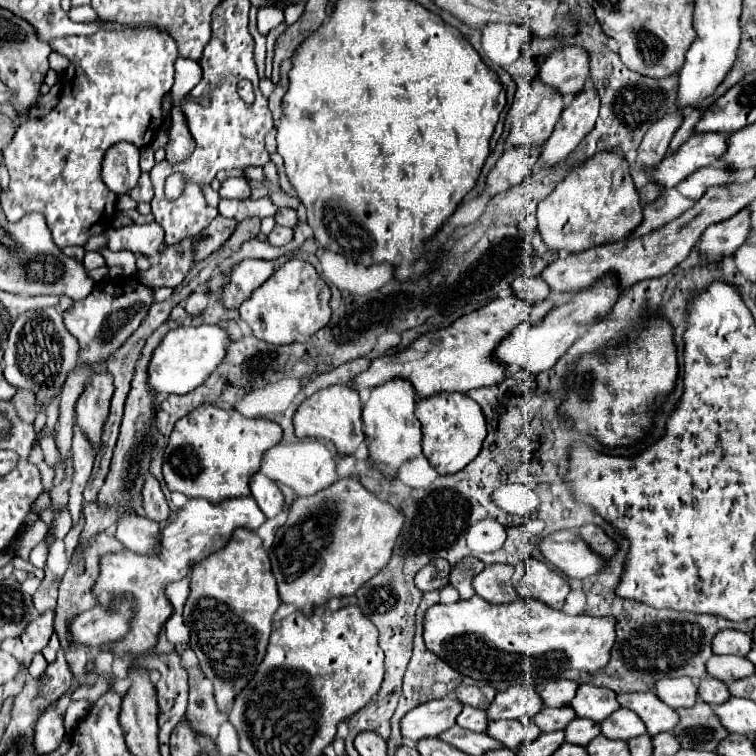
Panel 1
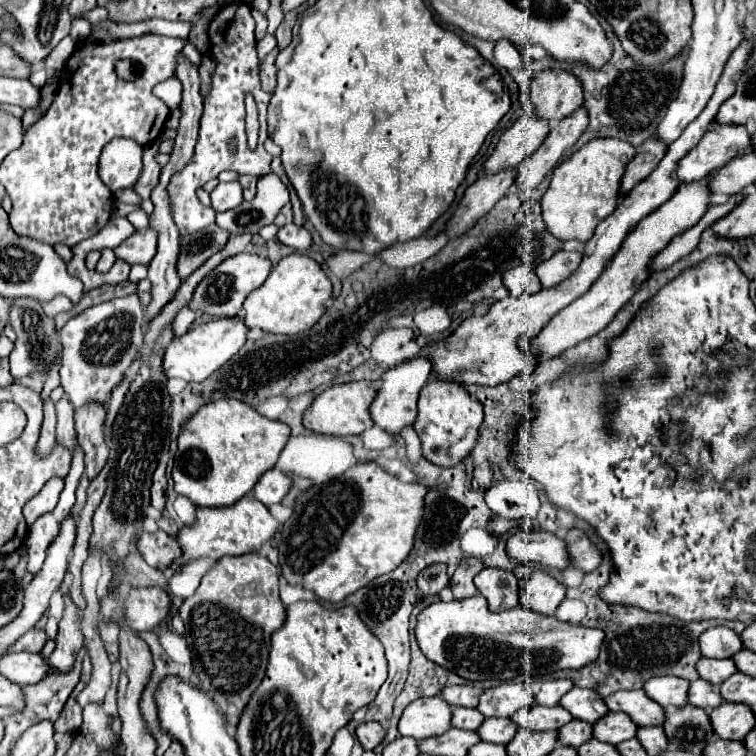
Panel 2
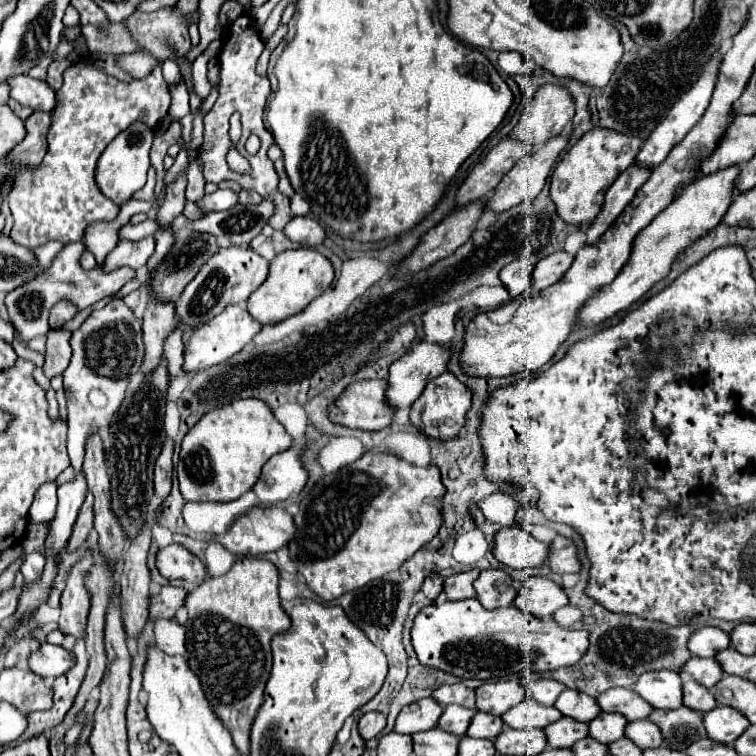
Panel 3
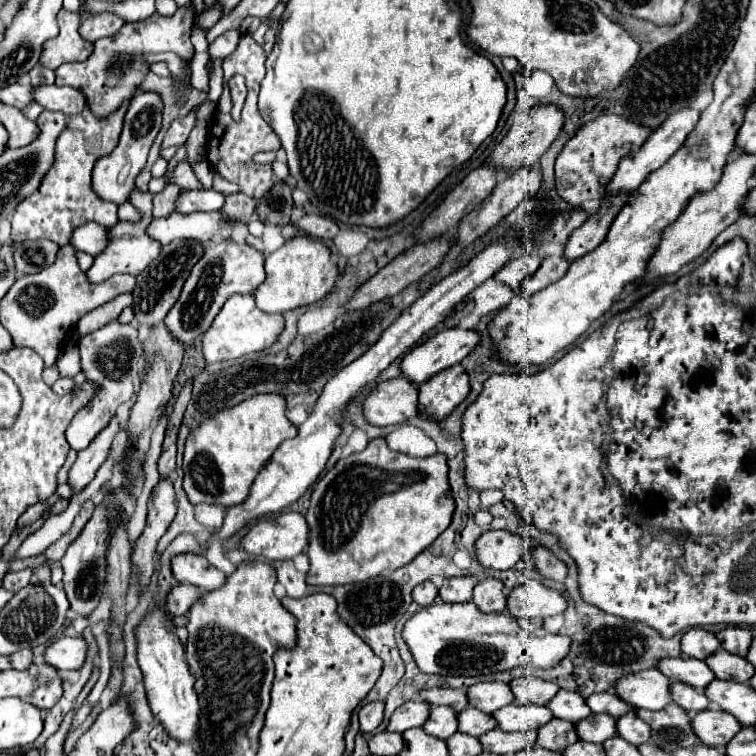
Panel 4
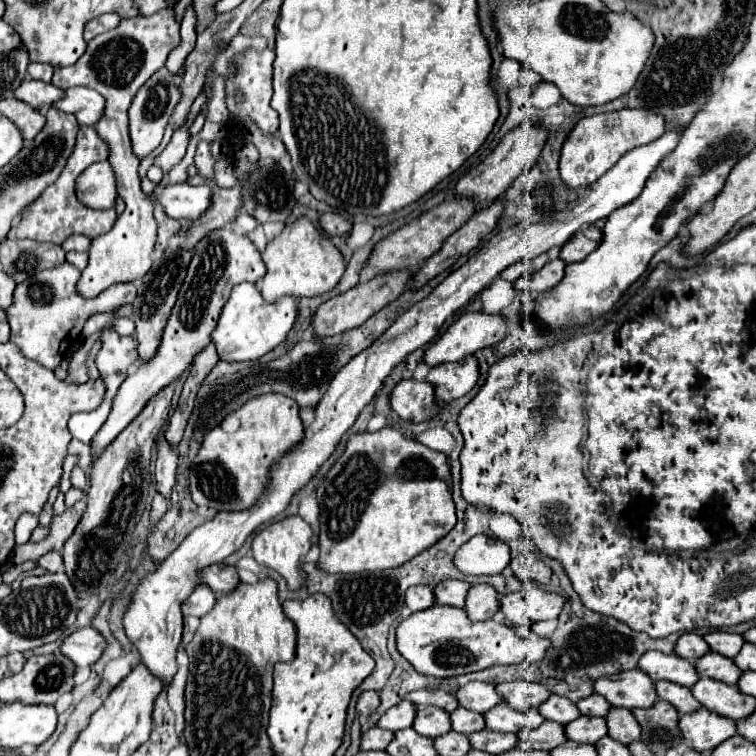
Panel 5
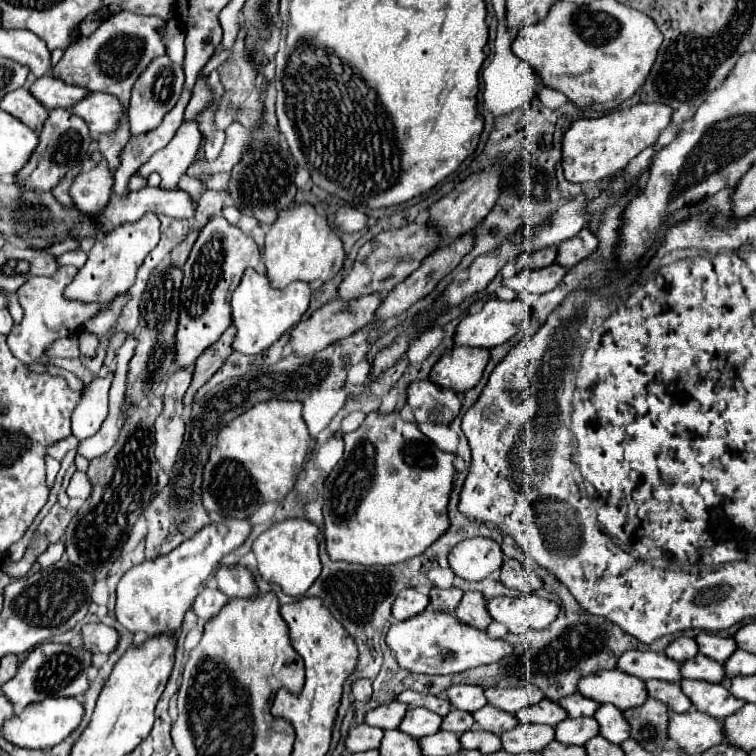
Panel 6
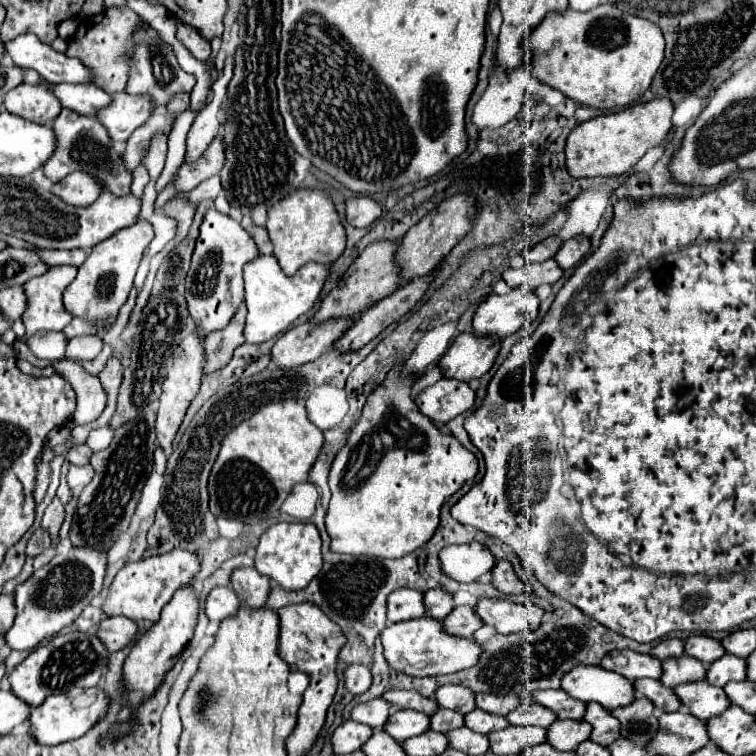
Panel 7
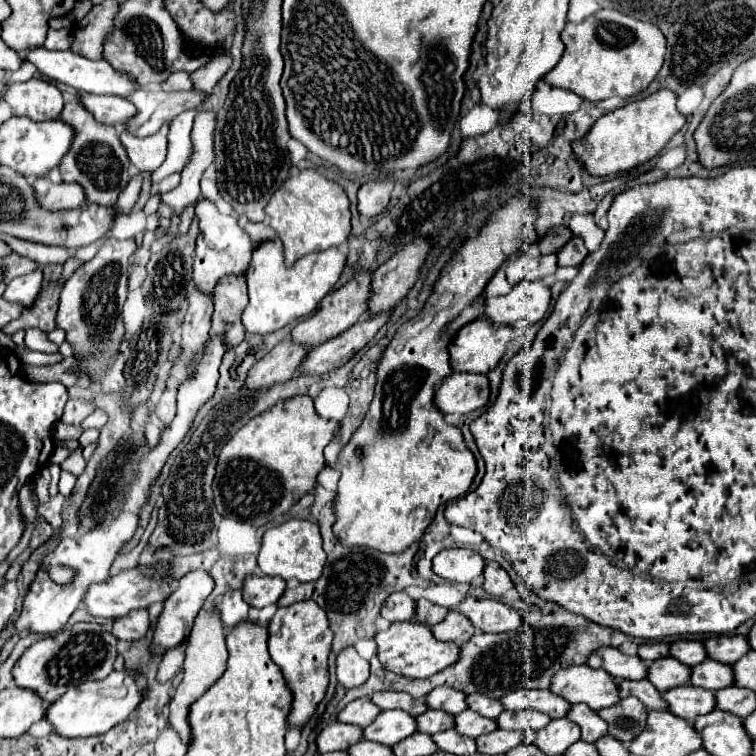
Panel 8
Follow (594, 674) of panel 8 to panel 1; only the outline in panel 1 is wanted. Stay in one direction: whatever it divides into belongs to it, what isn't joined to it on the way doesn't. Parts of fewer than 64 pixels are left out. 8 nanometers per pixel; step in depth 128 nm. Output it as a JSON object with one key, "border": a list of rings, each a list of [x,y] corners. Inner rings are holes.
{"border":[[[664,678],[656,684],[656,696],[670,708],[678,710],[696,704],[698,688],[692,678]]]}

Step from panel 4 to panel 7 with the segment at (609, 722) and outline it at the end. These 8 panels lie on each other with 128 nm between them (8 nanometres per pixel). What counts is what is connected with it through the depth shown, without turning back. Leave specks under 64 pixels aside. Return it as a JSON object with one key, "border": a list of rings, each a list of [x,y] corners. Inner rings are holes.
{"border":[[[558,720],[548,728],[546,742],[556,750],[576,750],[580,742],[588,740],[592,726],[584,720]]]}

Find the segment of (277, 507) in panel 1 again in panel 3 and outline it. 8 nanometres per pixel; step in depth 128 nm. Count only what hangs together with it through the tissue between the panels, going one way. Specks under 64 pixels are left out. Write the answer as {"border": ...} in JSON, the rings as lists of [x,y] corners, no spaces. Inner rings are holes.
{"border":[[[290,448],[266,462],[252,490],[260,498],[260,504],[270,506],[300,494],[306,484],[306,478],[308,476],[300,464],[300,456]]]}

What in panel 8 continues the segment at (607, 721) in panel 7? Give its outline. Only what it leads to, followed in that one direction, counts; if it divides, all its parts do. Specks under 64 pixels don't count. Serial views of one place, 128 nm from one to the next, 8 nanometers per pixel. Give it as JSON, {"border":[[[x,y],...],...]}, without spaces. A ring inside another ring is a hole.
{"border":[[[574,704],[568,718],[582,728],[582,740],[596,742],[608,732],[608,724],[586,704]]]}

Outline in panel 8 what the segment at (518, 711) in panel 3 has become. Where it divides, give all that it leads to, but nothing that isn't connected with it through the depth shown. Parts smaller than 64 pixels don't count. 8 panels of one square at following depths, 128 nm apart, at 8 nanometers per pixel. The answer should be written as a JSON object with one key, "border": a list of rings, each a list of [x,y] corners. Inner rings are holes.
{"border":[[[464,710],[462,714],[456,714],[454,720],[456,720],[456,730],[470,738],[478,738],[478,736],[494,732],[498,728],[496,720],[488,720],[474,710]]]}

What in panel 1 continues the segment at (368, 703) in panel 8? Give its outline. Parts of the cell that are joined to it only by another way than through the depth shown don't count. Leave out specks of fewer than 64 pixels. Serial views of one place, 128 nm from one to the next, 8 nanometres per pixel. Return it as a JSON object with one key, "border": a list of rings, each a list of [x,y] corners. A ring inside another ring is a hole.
{"border":[[[454,696],[420,704],[402,718],[402,736],[412,740],[438,736],[456,724],[456,716],[462,712],[462,708],[464,704]]]}

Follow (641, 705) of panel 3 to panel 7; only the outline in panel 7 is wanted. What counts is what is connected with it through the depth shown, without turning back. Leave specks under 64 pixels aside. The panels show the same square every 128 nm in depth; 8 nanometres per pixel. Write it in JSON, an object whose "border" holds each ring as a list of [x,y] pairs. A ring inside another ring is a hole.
{"border":[[[532,690],[528,692],[532,702],[548,706],[558,714],[558,718],[572,718],[582,720],[586,714],[586,702],[572,698],[564,690]]]}

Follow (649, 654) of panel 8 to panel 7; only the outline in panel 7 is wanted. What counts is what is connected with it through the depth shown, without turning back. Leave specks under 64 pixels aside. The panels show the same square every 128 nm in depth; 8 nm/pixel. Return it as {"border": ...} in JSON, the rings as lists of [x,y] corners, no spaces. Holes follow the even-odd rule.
{"border":[[[666,638],[650,654],[662,662],[668,658],[680,658],[684,654],[684,642],[680,638]]]}

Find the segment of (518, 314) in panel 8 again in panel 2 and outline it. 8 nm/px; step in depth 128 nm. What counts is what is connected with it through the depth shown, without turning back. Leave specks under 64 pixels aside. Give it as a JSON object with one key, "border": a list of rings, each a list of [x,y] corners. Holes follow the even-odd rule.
{"border":[[[426,358],[420,360],[410,360],[410,362],[402,362],[396,368],[388,370],[382,376],[382,386],[376,392],[376,398],[370,404],[370,416],[372,422],[376,426],[380,426],[384,432],[388,432],[392,438],[402,436],[404,428],[414,426],[416,420],[416,400],[418,400],[418,392],[424,386],[424,382],[430,376],[430,362]]]}

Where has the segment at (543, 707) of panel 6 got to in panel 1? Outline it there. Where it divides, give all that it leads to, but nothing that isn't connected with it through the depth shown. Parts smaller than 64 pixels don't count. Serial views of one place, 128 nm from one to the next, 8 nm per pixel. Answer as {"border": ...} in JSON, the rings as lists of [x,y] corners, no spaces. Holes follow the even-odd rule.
{"border":[[[582,684],[570,706],[576,710],[580,718],[590,718],[596,722],[602,722],[604,718],[608,718],[612,712],[620,708],[614,690],[592,686],[592,684]]]}

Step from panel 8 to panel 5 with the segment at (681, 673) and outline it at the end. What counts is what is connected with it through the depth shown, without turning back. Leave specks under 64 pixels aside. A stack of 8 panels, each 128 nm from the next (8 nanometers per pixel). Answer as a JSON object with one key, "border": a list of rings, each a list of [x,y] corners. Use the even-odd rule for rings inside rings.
{"border":[[[708,652],[706,656],[702,656],[696,662],[696,670],[702,676],[708,676],[712,680],[720,680],[726,684],[736,684],[738,678],[742,676],[742,670],[730,658],[724,658],[716,652]]]}

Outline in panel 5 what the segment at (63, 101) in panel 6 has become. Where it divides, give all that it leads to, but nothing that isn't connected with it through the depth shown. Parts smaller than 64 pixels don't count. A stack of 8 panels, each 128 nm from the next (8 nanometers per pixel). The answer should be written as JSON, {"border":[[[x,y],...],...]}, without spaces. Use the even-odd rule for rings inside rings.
{"border":[[[22,80],[18,90],[14,90],[12,94],[14,94],[14,98],[26,102],[28,106],[32,106],[36,110],[50,108],[52,102],[62,98],[62,90],[60,88],[56,88],[54,84],[38,82],[38,80]]]}

